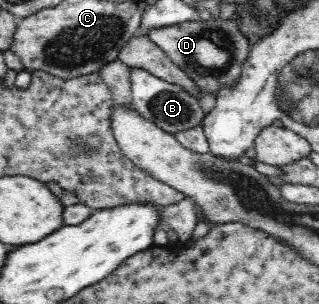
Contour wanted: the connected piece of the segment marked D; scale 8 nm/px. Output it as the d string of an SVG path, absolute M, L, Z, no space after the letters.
M209 16L185 21L174 26L153 28L146 36L175 64L189 75L203 91L217 94L226 85L233 85L249 57L250 42L231 19L214 20Z

